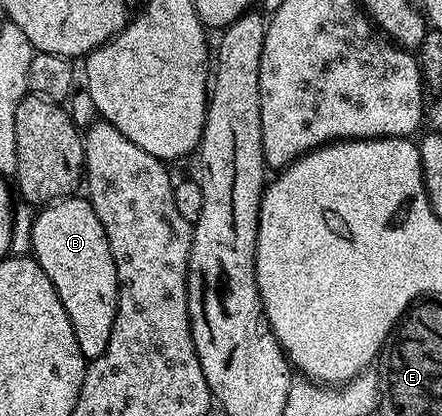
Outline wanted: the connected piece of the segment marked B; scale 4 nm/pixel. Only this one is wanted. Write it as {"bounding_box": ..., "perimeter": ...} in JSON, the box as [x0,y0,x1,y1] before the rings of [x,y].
{"bounding_box":[28,195,118,359],"perimeter":[[[82,195],[52,201],[37,213],[38,218],[28,229],[32,256],[44,267],[48,279],[52,279],[82,354],[88,359],[104,355],[118,310],[118,276],[108,235],[89,200]]]}

